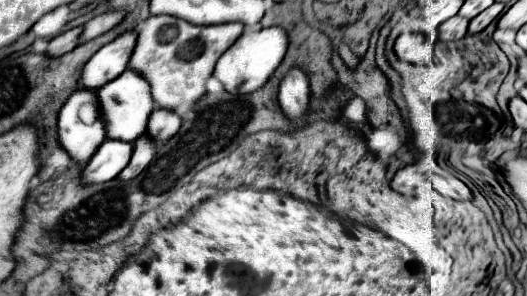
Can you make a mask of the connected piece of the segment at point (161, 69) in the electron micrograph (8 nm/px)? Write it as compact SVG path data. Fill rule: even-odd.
M149 16L137 30L137 44L127 68L149 82L155 108L173 110L183 119L183 114L193 110L205 96L205 82L213 74L217 58L241 36L241 32L241 22L195 26L175 16Z

